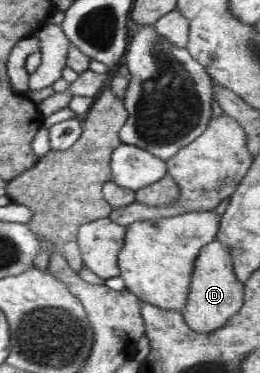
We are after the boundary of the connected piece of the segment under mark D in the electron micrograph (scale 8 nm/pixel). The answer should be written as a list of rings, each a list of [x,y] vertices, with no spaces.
[[[217,241],[204,245],[195,260],[187,303],[182,311],[186,324],[193,331],[211,333],[223,327],[241,309],[243,302],[244,284],[234,275],[228,247]]]

